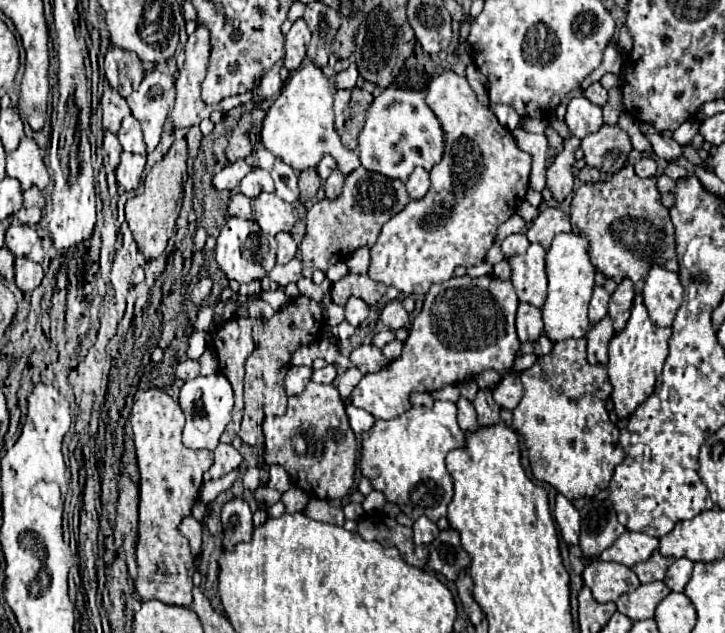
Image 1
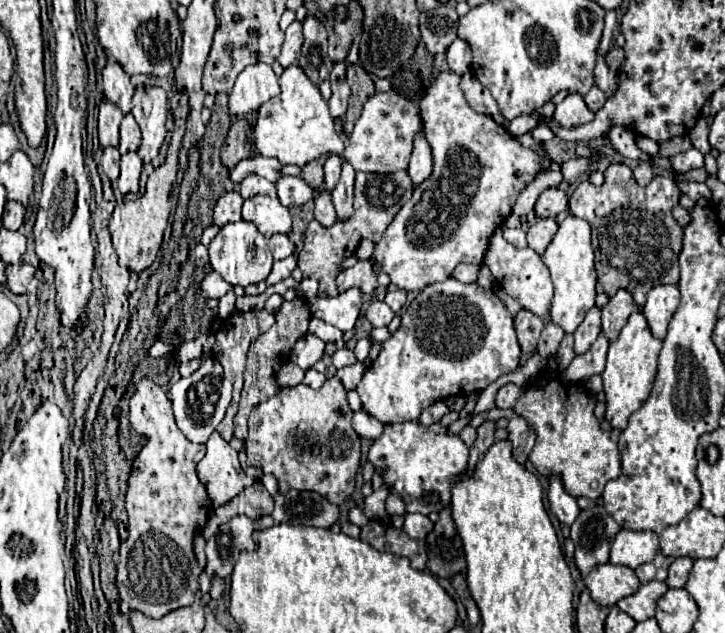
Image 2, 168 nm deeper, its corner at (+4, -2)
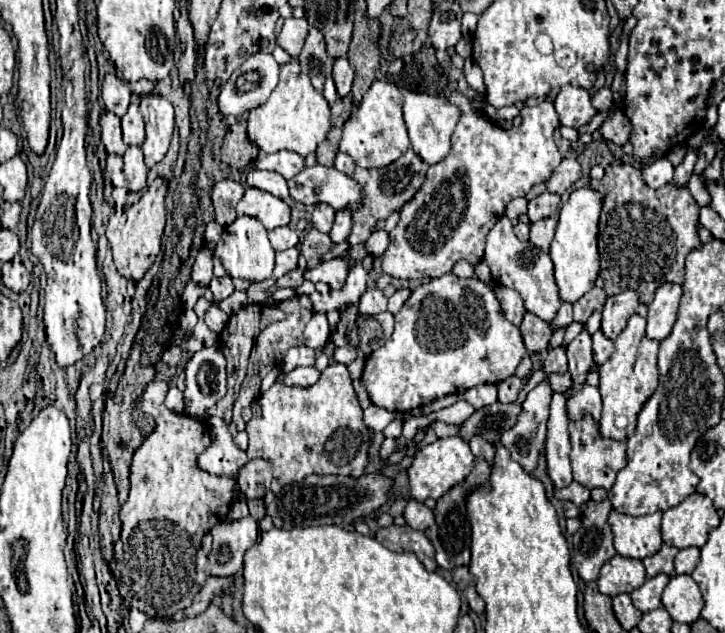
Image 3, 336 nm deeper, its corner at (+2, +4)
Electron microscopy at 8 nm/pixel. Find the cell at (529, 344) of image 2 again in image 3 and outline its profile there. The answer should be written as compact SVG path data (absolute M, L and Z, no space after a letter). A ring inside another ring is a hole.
M532 312L524 314L520 332L522 332L522 338L524 338L528 352L542 352L548 348L548 340L552 336L550 324L544 322L542 318L538 318L536 314L532 314Z

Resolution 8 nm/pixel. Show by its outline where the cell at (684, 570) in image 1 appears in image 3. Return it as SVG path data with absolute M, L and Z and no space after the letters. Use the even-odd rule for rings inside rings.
M684 548L684 550L680 550L676 554L676 558L674 558L676 574L692 574L698 560L700 560L700 548Z

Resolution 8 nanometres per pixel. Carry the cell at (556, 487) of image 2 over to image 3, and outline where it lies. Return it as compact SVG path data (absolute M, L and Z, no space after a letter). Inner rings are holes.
M552 396L550 404L550 420L548 420L548 436L546 436L546 462L548 462L548 478L554 488L566 488L572 482L570 468L570 438L568 438L568 414L566 414L566 396Z

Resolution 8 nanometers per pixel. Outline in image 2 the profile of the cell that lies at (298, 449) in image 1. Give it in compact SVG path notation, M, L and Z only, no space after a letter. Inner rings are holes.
M336 376L328 378L318 390L312 390L304 384L280 388L280 392L270 400L254 406L254 412L248 418L248 438L244 442L248 454L246 464L262 468L264 474L272 474L278 480L280 494L286 494L292 488L314 490L326 496L330 502L342 504L354 492L356 472L360 468L360 436L352 428L352 414L354 412L348 406L346 390Z

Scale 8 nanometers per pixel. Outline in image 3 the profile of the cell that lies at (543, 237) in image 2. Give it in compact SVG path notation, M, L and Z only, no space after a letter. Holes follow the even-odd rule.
M548 216L548 218L542 218L542 220L534 222L534 224L530 224L530 242L532 242L534 246L538 246L540 250L548 252L550 242L552 242L552 238L554 238L556 222L558 222L556 216Z

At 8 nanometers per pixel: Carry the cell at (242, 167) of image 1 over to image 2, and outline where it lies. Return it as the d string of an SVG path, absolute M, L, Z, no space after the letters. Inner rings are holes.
M254 156L254 158L246 158L246 160L238 162L236 168L230 170L230 178L234 184L240 184L250 174L258 174L270 182L278 182L282 178L282 164L274 158Z

